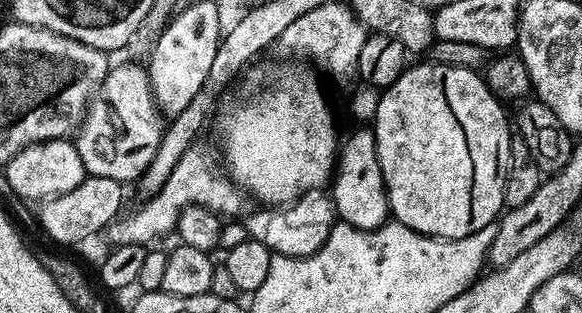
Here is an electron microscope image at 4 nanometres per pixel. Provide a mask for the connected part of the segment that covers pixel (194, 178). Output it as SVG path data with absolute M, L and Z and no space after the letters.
M195 143L190 145L184 155L172 167L172 175L139 209L134 209L130 214L127 212L121 219L116 219L105 230L104 237L110 240L111 246L115 245L144 245L149 246L150 241L162 237L165 233L173 234L178 228L178 217L183 209L199 205L206 207L208 211L217 213L223 219L234 219L247 212L246 201L248 197L243 190L239 189L229 176L224 172L219 158L206 145Z

